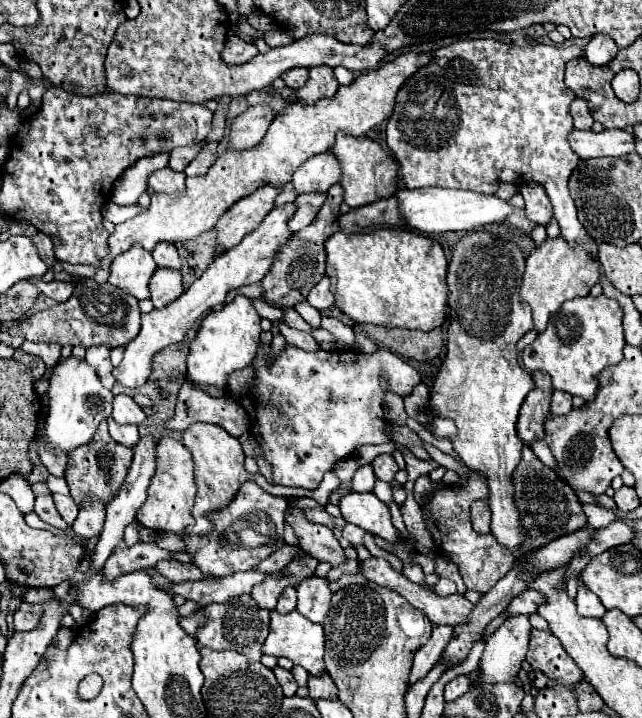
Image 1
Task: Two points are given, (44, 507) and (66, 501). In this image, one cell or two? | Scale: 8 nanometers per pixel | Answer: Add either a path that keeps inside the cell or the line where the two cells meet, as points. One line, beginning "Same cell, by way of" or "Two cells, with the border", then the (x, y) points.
Two cells, with the border (53, 495), (53, 500), (56, 509), (58, 510), (58, 513), (60, 513), (61, 518), (64, 519), (64, 521), (69, 526)

